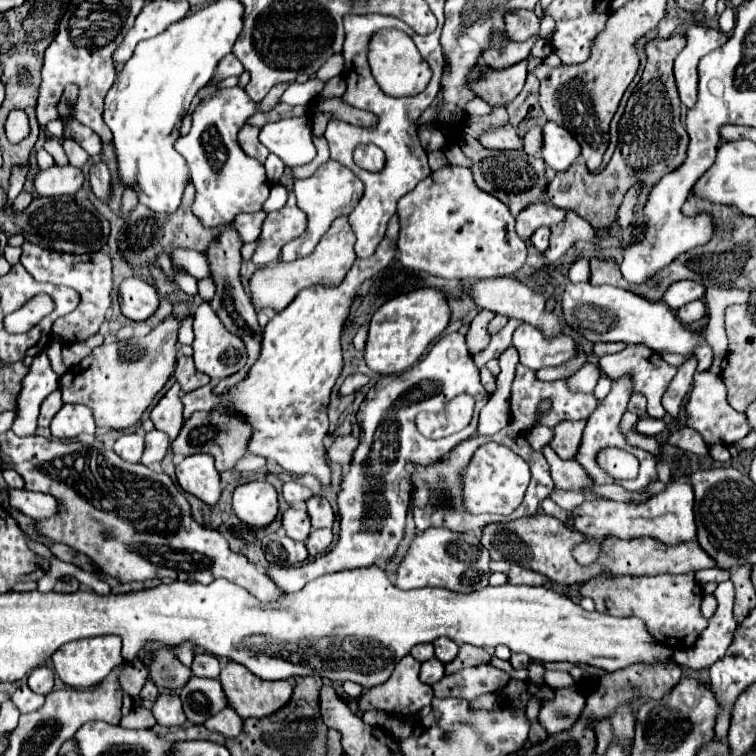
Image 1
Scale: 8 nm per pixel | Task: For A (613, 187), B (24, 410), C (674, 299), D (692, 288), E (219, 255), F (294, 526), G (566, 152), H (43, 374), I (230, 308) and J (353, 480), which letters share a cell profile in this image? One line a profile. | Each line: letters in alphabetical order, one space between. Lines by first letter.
A
B H
C D
E I
F
G
J

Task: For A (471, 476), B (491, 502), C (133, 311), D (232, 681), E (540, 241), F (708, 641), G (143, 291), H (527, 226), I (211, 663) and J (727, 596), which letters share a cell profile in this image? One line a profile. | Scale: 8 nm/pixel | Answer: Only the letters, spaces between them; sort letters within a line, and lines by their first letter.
A B
C G
D
E
F J
H
I

